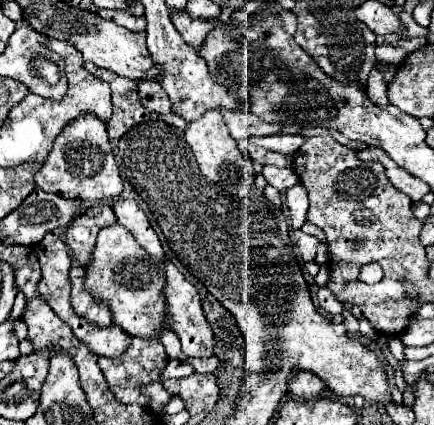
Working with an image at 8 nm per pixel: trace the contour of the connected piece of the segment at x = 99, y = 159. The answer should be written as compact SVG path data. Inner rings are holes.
M82 112L72 124L64 126L64 132L56 136L52 150L48 152L42 168L36 172L36 184L44 192L52 192L58 196L66 196L68 200L114 200L122 194L122 178L118 166L114 162L112 146L108 142L106 124L92 116L90 112Z

